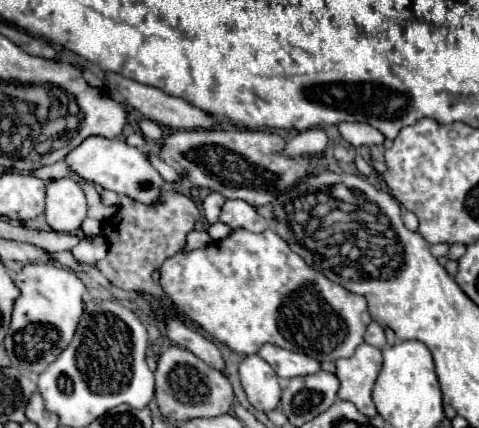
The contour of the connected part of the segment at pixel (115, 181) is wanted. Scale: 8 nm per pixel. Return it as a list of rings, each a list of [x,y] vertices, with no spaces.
[[[89,137],[85,139],[77,149],[73,149],[65,161],[69,167],[85,181],[97,183],[103,189],[115,191],[119,195],[127,195],[135,199],[137,203],[151,205],[157,203],[163,195],[165,179],[159,175],[159,171],[149,163],[149,157],[145,151],[127,145],[121,139],[105,139],[105,137]]]

